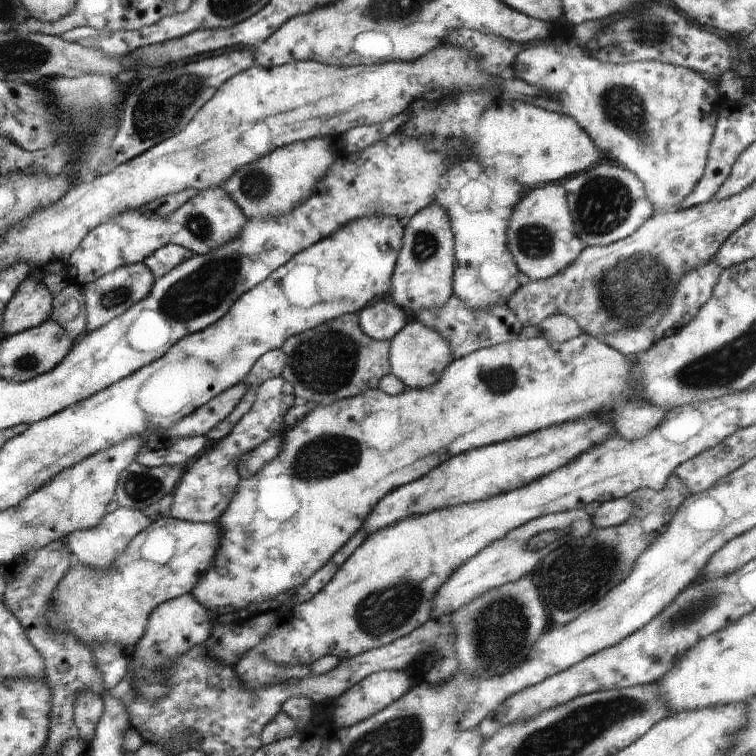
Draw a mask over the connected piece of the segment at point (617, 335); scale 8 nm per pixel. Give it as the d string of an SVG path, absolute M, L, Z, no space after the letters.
M622 329L605 335L603 342L623 355L637 356L655 343L653 329Z

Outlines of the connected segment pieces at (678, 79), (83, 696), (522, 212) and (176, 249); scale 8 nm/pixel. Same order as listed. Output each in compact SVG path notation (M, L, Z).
M572 38L562 45L540 42L517 54L516 78L556 97L565 110L588 133L598 150L614 164L627 168L642 181L653 210L674 210L702 178L721 108L728 104L714 81L695 70L660 61L616 64L596 60Z
M92 691L78 693L73 704L73 717L79 730L78 738L91 742L103 713L102 696Z
M540 184L526 190L513 210L507 243L517 269L524 272L531 281L553 277L578 258L585 244L575 233L563 185Z
M167 244L155 250L150 256L147 256L143 263L150 269L155 279L163 277L169 273L175 266L194 256L191 250L180 245Z

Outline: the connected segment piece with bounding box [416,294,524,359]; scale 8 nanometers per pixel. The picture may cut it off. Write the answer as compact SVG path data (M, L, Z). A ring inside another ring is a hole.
M452 295L439 309L426 309L417 314L416 320L441 334L453 350L453 358L459 359L478 349L496 346L518 338L524 325L516 318L507 304L496 305L486 310L468 308L460 298Z

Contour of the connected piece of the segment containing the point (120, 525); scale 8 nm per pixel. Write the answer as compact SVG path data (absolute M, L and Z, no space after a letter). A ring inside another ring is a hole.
M126 506L107 512L104 518L91 529L77 530L64 538L68 548L70 548L73 558L84 566L95 569L107 569L113 565L113 562L122 554L126 545L140 531L146 530L152 522L140 509L131 509Z

